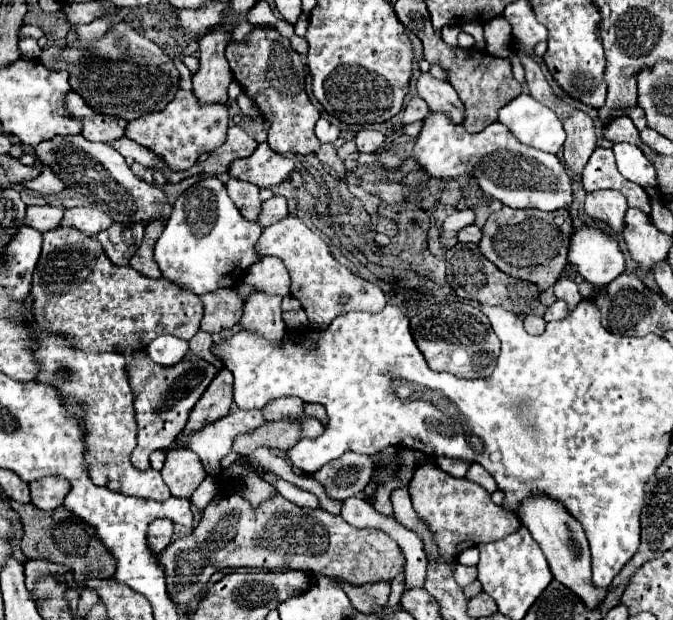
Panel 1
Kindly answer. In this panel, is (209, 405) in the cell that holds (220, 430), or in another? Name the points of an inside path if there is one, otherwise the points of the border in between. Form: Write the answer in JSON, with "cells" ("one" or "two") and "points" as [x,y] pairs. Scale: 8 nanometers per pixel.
{"cells":"two","points":[[187,436],[191,433],[196,433],[196,430],[203,429],[205,425],[210,425],[212,422],[218,421],[220,418],[226,417],[234,404]]}

